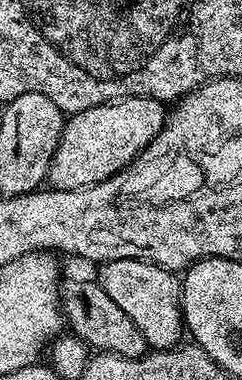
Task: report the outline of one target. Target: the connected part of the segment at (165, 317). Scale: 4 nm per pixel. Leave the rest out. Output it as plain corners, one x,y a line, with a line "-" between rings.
136,259
104,261
97,269
98,285
104,287
108,296
116,302
116,307
120,307
120,311
132,319
151,350
173,349
183,340
182,282
177,272

